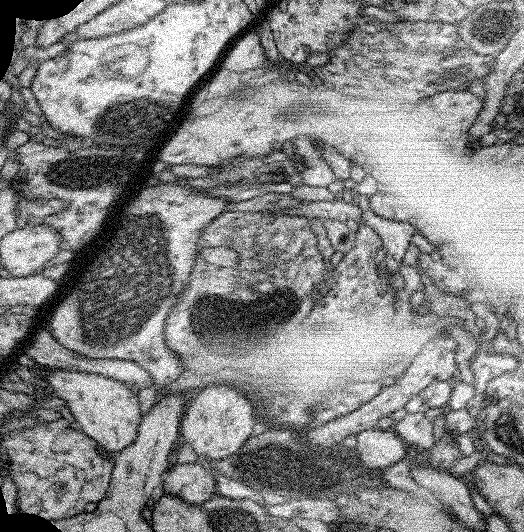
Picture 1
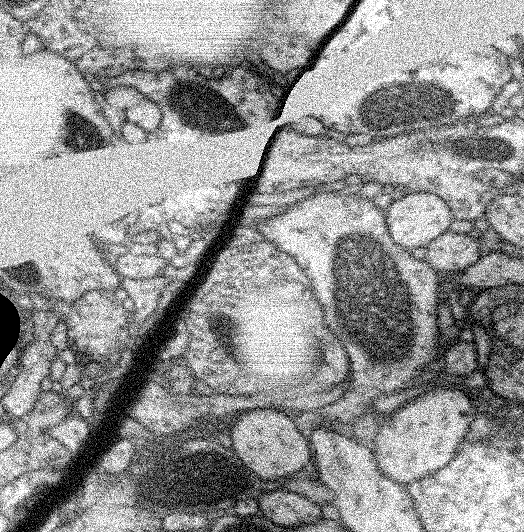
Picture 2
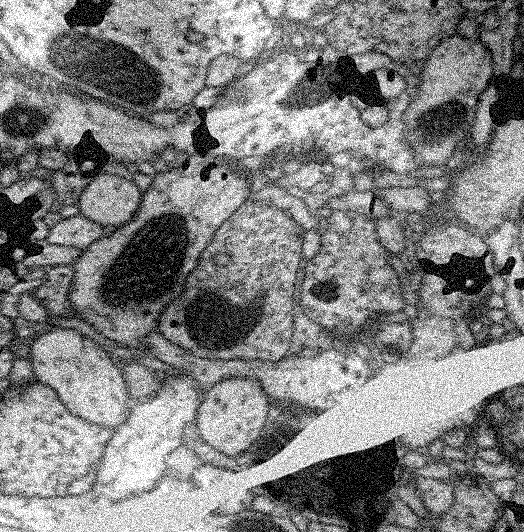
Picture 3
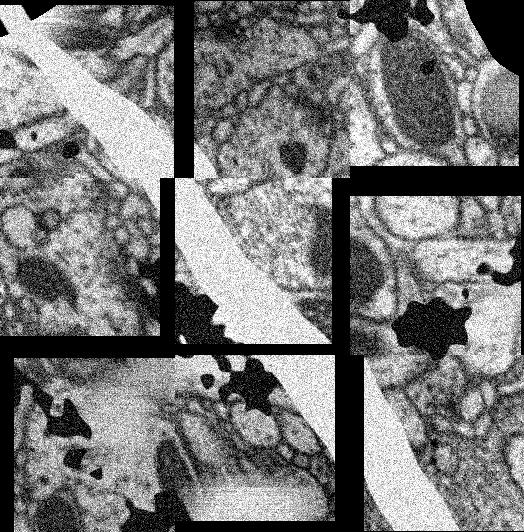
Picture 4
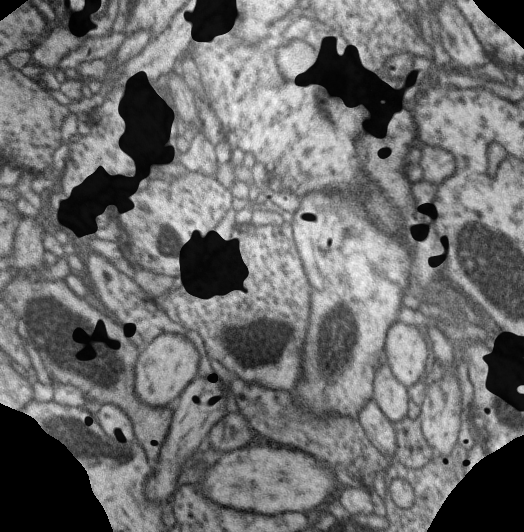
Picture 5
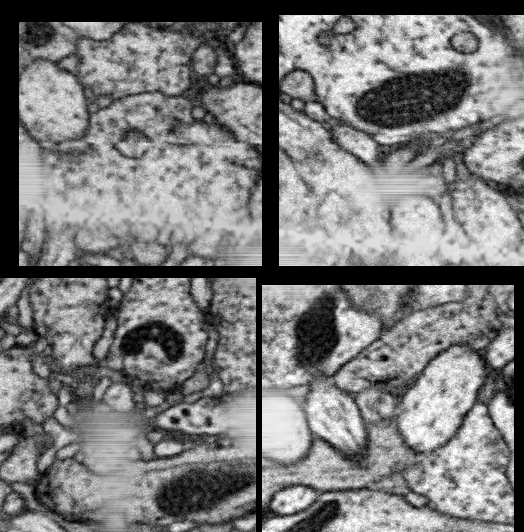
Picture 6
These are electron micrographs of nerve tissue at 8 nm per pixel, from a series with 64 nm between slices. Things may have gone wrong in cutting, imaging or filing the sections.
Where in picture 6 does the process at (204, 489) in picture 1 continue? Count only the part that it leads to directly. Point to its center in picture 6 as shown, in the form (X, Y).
(291, 500)

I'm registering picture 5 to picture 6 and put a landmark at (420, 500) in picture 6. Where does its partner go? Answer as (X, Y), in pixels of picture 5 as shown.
(176, 520)

